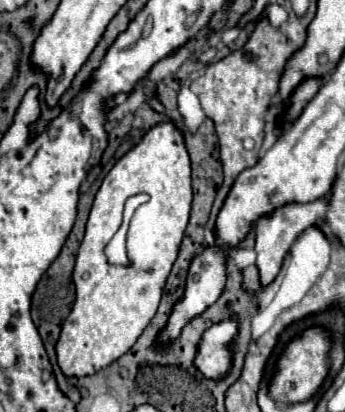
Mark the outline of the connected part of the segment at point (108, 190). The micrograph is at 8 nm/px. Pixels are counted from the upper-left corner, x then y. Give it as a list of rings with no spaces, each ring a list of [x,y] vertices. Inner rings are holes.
[[[173,121],[153,125],[103,179],[89,213],[85,239],[79,247],[73,271],[77,297],[55,345],[57,363],[65,377],[97,373],[127,353],[139,339],[157,311],[163,285],[177,259],[189,221],[191,197],[191,163],[185,135]],[[137,193],[147,193],[149,201],[137,209],[129,225],[127,253],[133,265],[111,265],[105,247],[117,233],[117,227],[121,227],[125,201]]]

